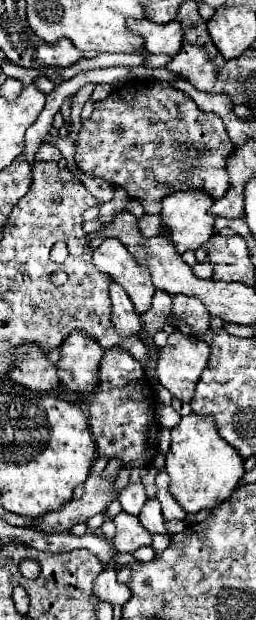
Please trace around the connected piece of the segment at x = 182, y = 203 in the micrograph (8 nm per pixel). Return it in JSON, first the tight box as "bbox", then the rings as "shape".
{"bbox":[160,188,216,254],"shape":[[[196,188],[172,192],[170,196],[166,196],[162,200],[162,214],[160,216],[162,216],[164,226],[170,230],[170,236],[168,236],[170,242],[174,242],[174,246],[180,254],[186,250],[196,250],[198,246],[206,244],[210,240],[210,236],[214,234],[216,216],[208,212],[212,204],[214,204],[214,198],[206,190],[196,190]]]}

